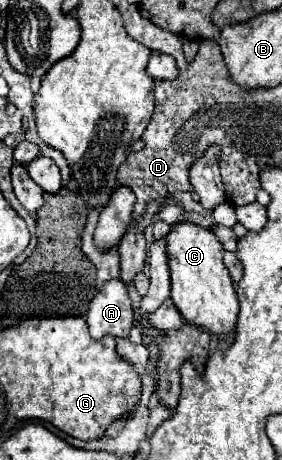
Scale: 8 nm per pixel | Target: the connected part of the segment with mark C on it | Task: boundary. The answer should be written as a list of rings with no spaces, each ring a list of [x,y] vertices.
[[[176,222],[170,226],[166,240],[168,268],[172,280],[170,298],[184,316],[186,322],[206,328],[214,340],[226,348],[234,334],[238,316],[238,298],[228,268],[224,266],[224,246],[210,228],[202,228],[194,222]]]

